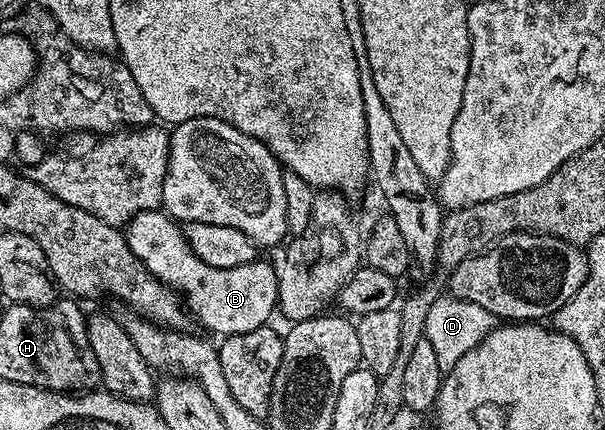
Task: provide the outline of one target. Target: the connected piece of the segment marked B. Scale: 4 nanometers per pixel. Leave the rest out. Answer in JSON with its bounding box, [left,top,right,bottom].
[124,208,278,338]

